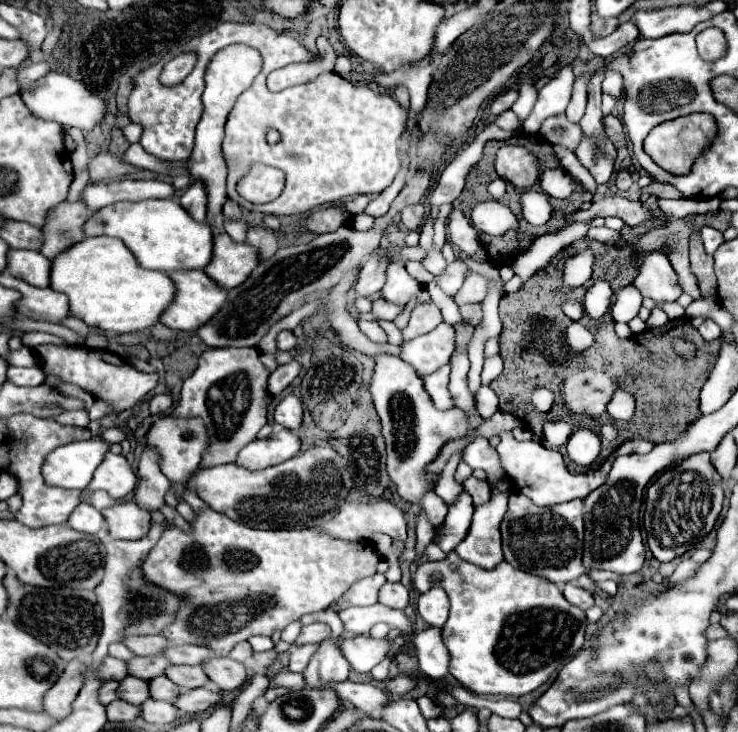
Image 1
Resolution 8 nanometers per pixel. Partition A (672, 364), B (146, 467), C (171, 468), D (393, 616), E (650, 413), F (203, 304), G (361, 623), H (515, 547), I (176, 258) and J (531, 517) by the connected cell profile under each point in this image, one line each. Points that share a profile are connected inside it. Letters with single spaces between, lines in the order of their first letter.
A E
B
C
D G
F
H J
I

